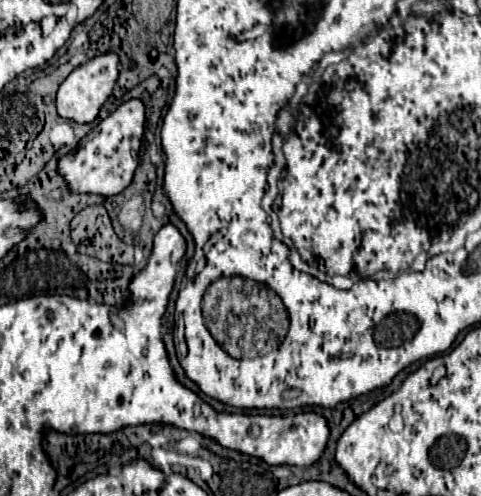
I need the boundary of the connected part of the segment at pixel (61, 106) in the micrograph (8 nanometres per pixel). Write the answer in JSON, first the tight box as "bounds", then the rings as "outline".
{"bounds":[56,54,118,124],"outline":[[[102,54],[86,64],[78,66],[76,70],[70,72],[70,76],[60,84],[58,96],[56,96],[56,108],[58,114],[66,120],[74,120],[78,124],[90,124],[96,120],[100,106],[108,100],[112,94],[112,88],[118,78],[118,56],[116,54]]]}

